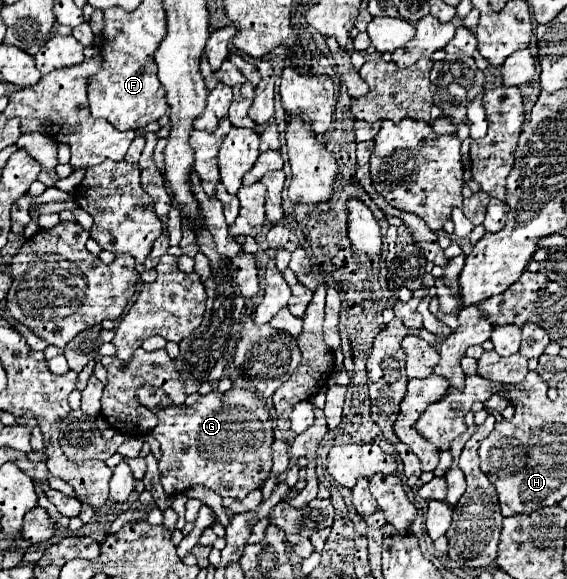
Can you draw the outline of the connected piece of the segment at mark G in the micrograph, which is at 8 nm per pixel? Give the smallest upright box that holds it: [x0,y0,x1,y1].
[139,386,273,500]

